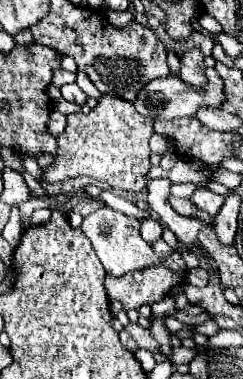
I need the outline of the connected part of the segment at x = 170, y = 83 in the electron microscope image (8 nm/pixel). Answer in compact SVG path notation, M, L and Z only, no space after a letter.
M208 68L206 70L206 76L208 76L208 86L204 88L194 88L186 82L182 82L180 78L176 76L168 76L168 78L156 78L152 82L148 82L148 86L144 86L140 90L140 94L136 96L134 100L134 106L136 110L142 114L142 116L148 116L148 118L166 118L166 120L172 120L172 118L184 118L184 116L196 116L198 108L200 106L206 106L206 108L220 108L220 104L224 102L224 90L222 90L222 80L220 76L216 74L214 68Z

